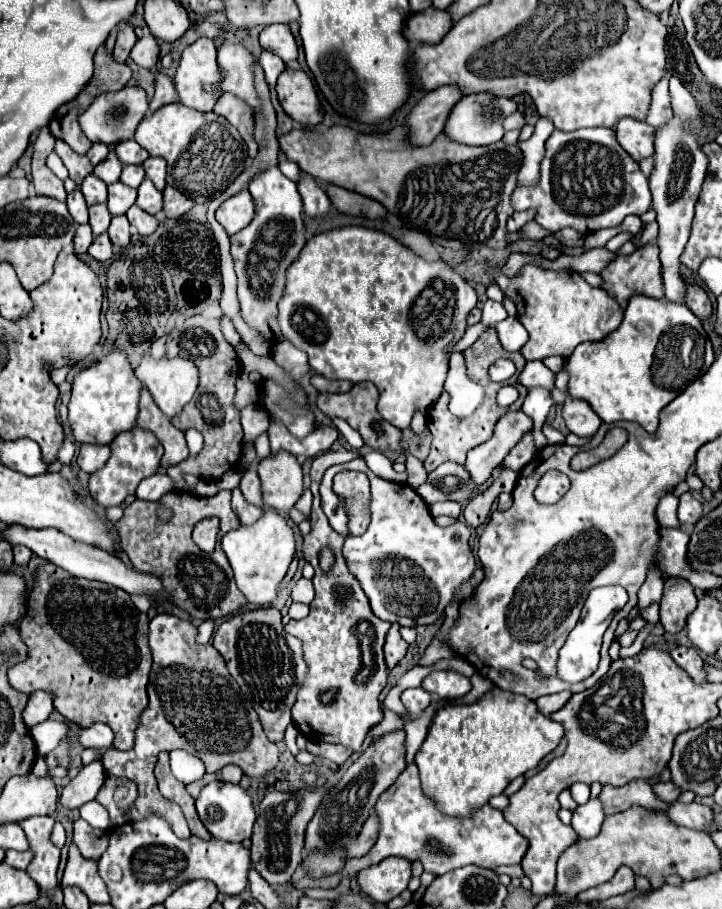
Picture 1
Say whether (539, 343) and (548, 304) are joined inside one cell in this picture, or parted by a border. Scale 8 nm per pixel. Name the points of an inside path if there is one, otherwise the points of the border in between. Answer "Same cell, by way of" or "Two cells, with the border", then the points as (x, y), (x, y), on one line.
Same cell, by way of (540, 343)

